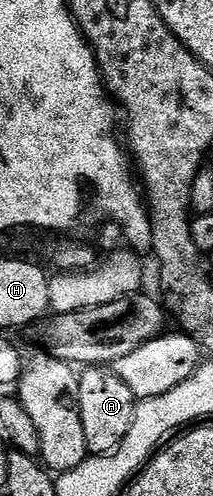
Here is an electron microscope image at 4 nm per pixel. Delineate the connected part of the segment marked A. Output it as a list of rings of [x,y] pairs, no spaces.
[[[88,366],[79,373],[78,402],[82,414],[82,431],[86,433],[86,446],[95,456],[111,456],[128,439],[130,426],[138,407],[138,398],[122,378],[108,366]]]

